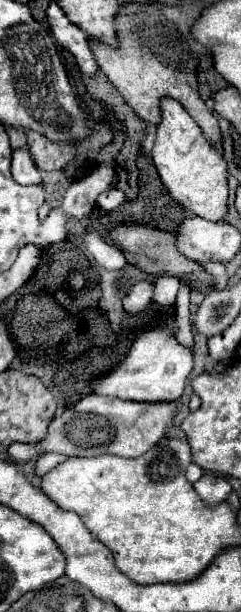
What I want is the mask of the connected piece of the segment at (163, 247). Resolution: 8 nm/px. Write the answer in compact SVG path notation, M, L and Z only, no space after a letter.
M116 224L108 228L110 240L122 250L124 258L128 264L146 270L148 274L160 274L160 272L170 272L176 276L186 276L186 282L202 292L208 292L206 282L210 282L210 276L196 264L190 262L188 258L184 258L182 254L178 254L178 250L174 248L174 236L170 232L162 232L158 228L150 228L150 226L142 226L142 224Z

